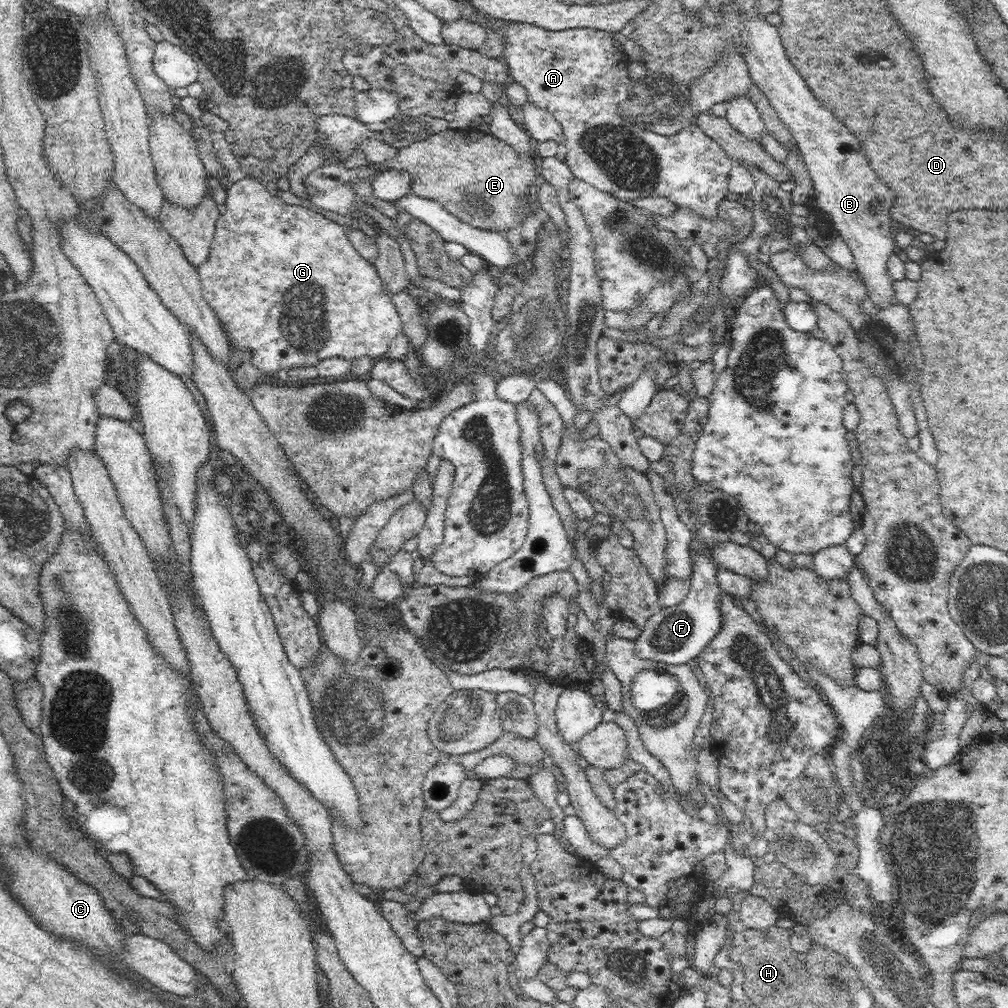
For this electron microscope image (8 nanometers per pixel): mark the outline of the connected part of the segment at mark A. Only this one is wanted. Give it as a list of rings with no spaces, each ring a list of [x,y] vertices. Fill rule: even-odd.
[[[509,21],[498,25],[494,31],[487,28],[489,35],[504,38],[503,55],[509,65],[509,82],[524,86],[528,103],[546,109],[554,115],[564,129],[564,145],[568,149],[566,164],[573,176],[591,184],[594,188],[612,193],[621,201],[632,203],[645,196],[666,196],[676,206],[700,213],[713,219],[718,215],[718,204],[729,192],[729,172],[734,163],[728,154],[712,137],[709,137],[696,122],[682,128],[678,134],[664,136],[648,129],[635,127],[630,119],[620,114],[621,104],[628,100],[630,76],[625,52],[616,48],[616,40],[611,33],[594,28],[570,28],[550,31],[524,22]]]

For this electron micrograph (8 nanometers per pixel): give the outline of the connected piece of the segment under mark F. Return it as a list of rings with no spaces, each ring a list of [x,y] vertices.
[[[691,549],[690,552],[692,553],[692,560],[694,561],[693,564],[693,573],[690,576],[691,585],[688,591],[688,594],[686,598],[684,599],[684,602],[681,602],[680,604],[677,604],[675,607],[672,607],[670,609],[664,607],[660,609],[660,612],[657,612],[652,616],[652,619],[646,624],[646,627],[642,630],[642,634],[640,634],[640,637],[634,641],[636,643],[636,655],[642,659],[646,660],[656,660],[660,662],[665,662],[666,664],[686,664],[690,663],[693,659],[696,659],[698,654],[708,646],[708,642],[712,642],[714,638],[716,638],[717,635],[719,635],[719,631],[721,630],[723,626],[723,617],[722,617],[722,609],[720,609],[720,596],[722,596],[722,589],[720,589],[720,585],[718,585],[718,579],[716,579],[716,574],[718,574],[719,568],[708,559],[708,553],[702,552],[702,553],[696,553],[694,549]]]

